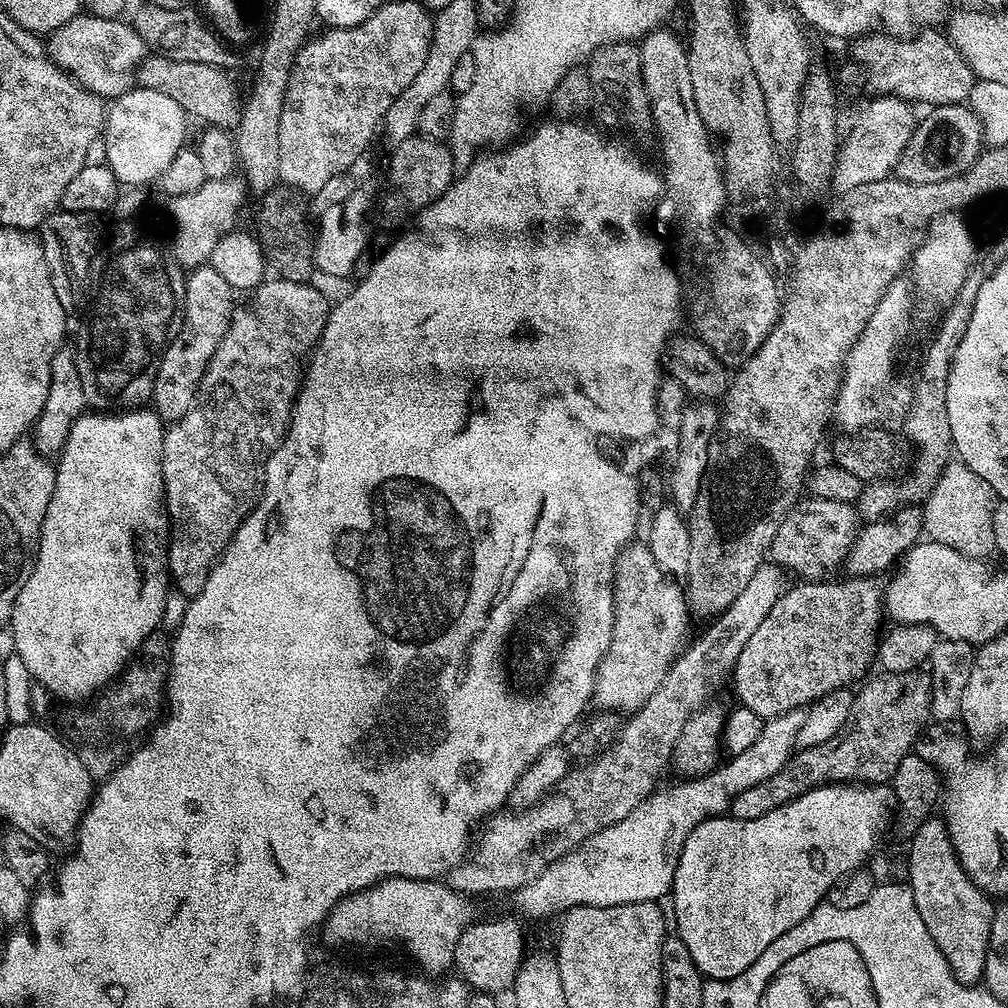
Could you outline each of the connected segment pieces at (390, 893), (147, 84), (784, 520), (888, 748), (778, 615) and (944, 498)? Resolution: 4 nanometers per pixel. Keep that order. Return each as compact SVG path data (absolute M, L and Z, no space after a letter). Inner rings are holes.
M388 876L338 901L324 921L322 932L336 944L372 946L380 942L376 940L397 940L401 944L397 945L415 963L417 960L425 973L444 972L453 965L455 944L466 927L464 900L461 893L439 879Z
M148 54L136 69L135 83L142 88L161 91L174 98L189 117L197 116L209 125L220 129L232 130L240 123L242 92L236 89L229 73L221 67L204 65L202 62L174 60L170 55Z
M809 499L793 504L781 518L770 547L770 556L781 568L789 573L797 572L800 578L824 578L832 574L827 572L834 571L843 560L845 563L849 559L858 531L858 512L851 503Z
M920 670L881 671L879 675L873 680L865 679L859 685L860 692L858 688L852 697L852 709L842 730L838 730L834 738L814 746L816 756L812 756L809 750L808 756L801 756L796 752L800 760L794 755L791 757L791 761L796 763L796 768L789 768L785 764L783 770L766 778L766 782L758 782L758 786L750 786L739 792L730 805L732 819L753 820L822 784L863 782L880 786L891 781L902 758L913 751L921 735L920 727L923 726L924 719L929 719L928 703L932 693L932 682Z
M856 574L851 578L853 580L800 582L797 588L796 585L789 587L782 598L770 606L764 626L754 630L742 646L742 654L738 654L730 673L732 688L740 699L739 707L748 708L759 718L780 716L783 712L794 712L811 705L827 692L851 685L851 680L859 681L865 675L863 672L871 660L873 663L878 648L876 627L880 624L880 616L882 620L882 588L868 576Z
M959 460L949 461L923 503L923 533L927 539L966 556L985 559L995 549L992 518L995 504L995 492L985 479Z

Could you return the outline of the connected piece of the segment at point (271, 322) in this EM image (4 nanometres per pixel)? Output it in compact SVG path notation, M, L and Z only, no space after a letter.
M279 278L265 279L259 288L251 293L252 301L235 309L232 314L232 321L228 323L226 334L222 342L218 342L218 350L208 359L206 370L200 379L200 385L196 391L194 402L190 410L180 420L169 423L164 434L164 456L160 459L162 474L164 475L164 507L168 510L168 523L170 525L170 539L168 542L168 574L171 583L180 592L185 592L185 597L191 598L198 595L208 572L213 564L220 559L220 554L225 546L232 540L232 536L238 530L240 523L246 519L256 506L256 501L260 499L260 489L264 478L264 467L272 452L280 441L284 439L284 433L292 420L292 405L296 402L296 394L300 391L300 382L302 379L302 361L311 353L319 340L322 330L328 321L330 311L330 300L323 296L318 289L312 288L311 283L299 284Z

